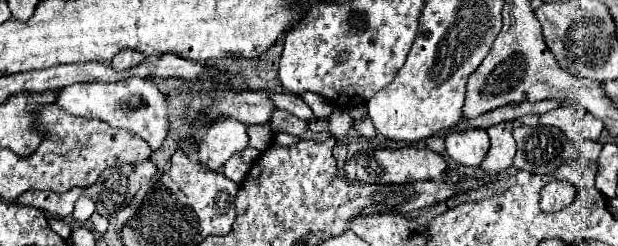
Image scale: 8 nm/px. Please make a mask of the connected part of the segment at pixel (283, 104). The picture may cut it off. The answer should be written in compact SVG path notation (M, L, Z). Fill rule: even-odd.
M265 92L269 96L269 100L275 104L275 108L279 110L287 110L291 112L293 116L301 118L301 120L315 120L311 108L299 98L299 96L293 96L293 94L275 94L275 92Z

